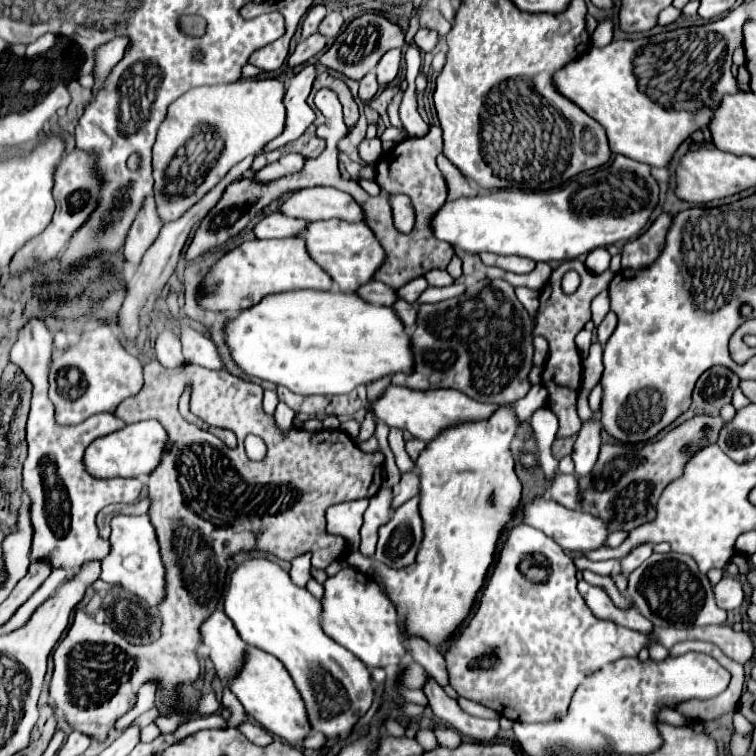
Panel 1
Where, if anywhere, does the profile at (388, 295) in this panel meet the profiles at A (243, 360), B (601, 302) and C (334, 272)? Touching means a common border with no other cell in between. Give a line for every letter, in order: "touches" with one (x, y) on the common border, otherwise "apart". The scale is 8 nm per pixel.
A: touches (366, 301)
B: apart
C: touches (363, 284)

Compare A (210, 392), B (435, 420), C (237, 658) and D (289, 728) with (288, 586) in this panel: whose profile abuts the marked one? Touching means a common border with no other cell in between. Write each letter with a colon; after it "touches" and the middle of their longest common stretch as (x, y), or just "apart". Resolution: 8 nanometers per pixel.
A: touches (225, 586)
B: apart
C: touches (234, 627)
D: touches (290, 678)

